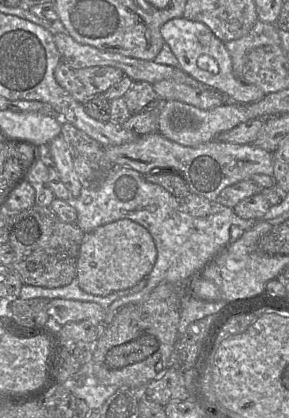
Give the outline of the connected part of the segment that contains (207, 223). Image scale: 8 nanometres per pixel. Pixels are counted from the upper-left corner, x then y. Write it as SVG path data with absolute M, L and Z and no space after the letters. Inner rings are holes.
M113 167L100 183L83 185L77 198L71 196L71 204L77 211L76 225L84 233L92 232L102 225L121 219L129 219L143 226L151 234L157 249L157 258L152 271L134 286L107 296L95 296L84 292L75 278L70 284L58 288L24 284L19 294L20 298L47 298L50 300L60 298L94 302L107 310L116 300L141 290L142 293L149 296L161 283L179 284L192 273L207 265L230 244L232 226L239 226L244 231L248 230L247 220L238 217L233 209L228 207L215 205L213 213L205 217L192 217L180 210L179 199L163 187L146 181L142 174L128 167Z

